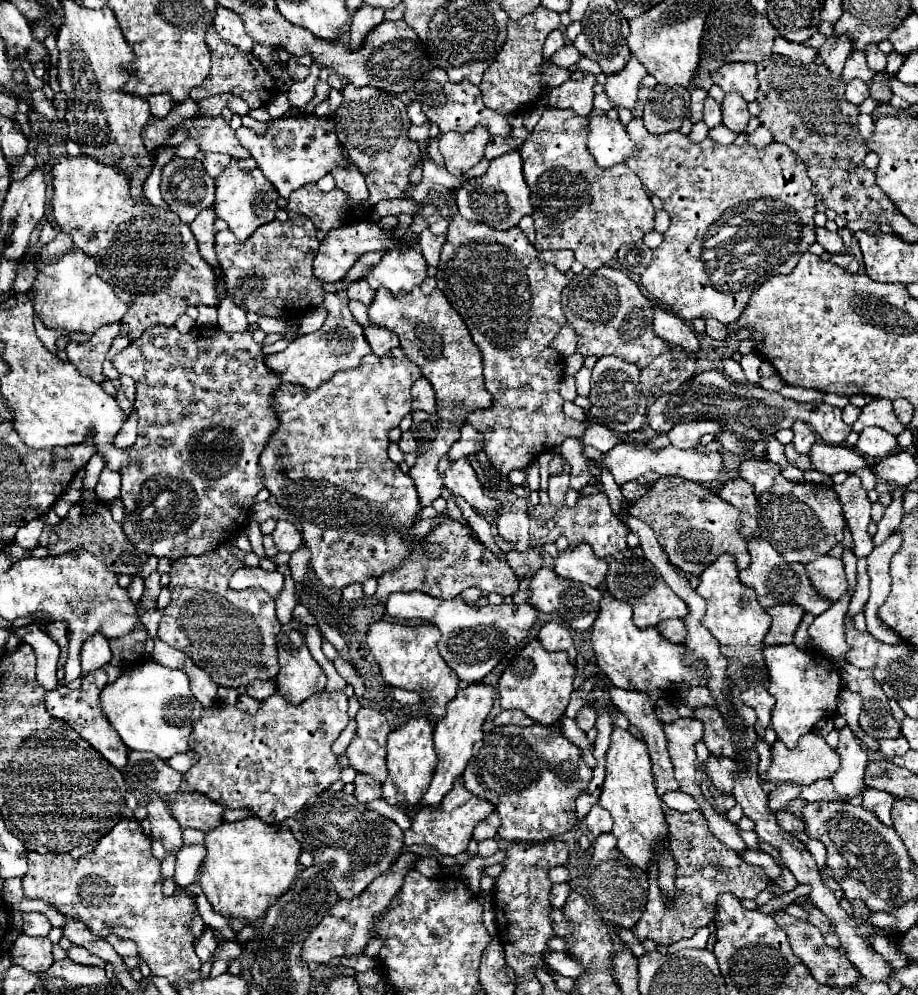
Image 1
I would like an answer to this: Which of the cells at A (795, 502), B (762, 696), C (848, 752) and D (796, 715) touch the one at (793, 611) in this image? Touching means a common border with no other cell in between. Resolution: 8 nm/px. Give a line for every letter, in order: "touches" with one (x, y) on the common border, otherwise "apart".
A: apart
B: touches (770, 626)
C: apart
D: touches (778, 645)

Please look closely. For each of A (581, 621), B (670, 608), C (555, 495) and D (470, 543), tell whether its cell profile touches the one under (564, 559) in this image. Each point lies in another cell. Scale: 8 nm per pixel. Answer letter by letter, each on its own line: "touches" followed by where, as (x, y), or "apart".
A: touches (574, 580)
B: touches (606, 574)
C: apart
D: apart

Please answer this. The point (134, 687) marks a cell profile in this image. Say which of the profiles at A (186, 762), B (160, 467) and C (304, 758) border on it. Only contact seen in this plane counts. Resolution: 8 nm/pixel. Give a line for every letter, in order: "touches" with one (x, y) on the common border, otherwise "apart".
A: touches (178, 753)
B: apart
C: touches (192, 729)

